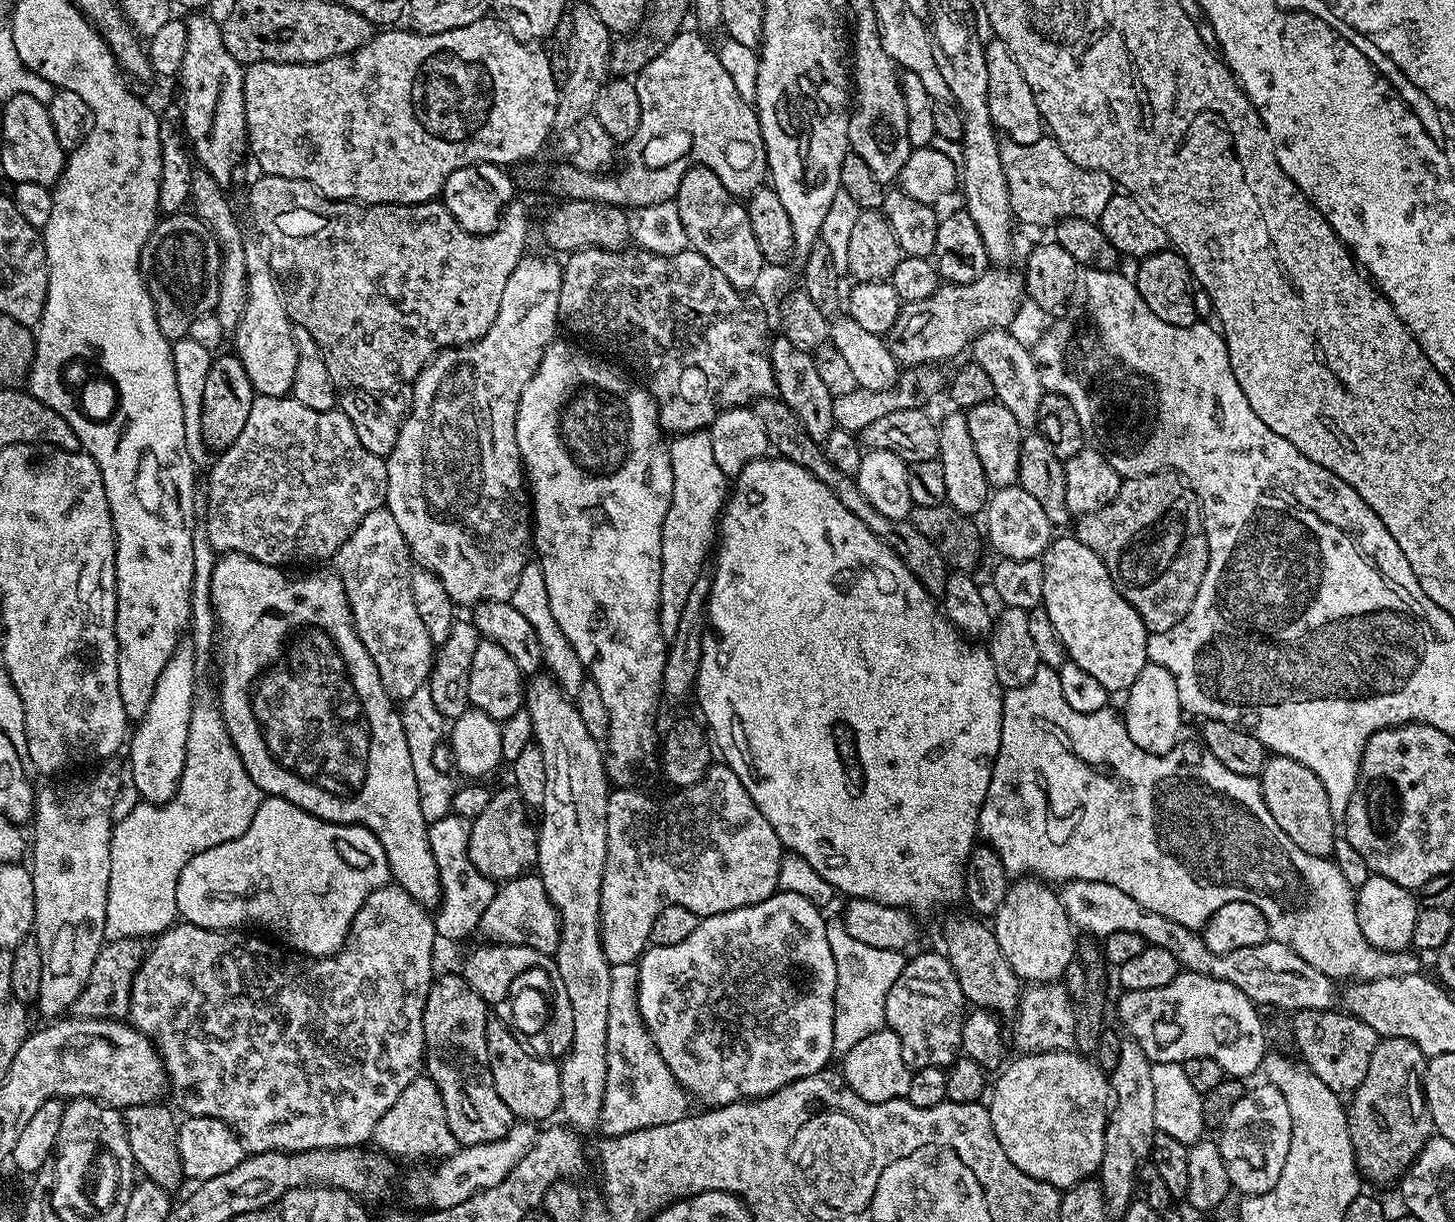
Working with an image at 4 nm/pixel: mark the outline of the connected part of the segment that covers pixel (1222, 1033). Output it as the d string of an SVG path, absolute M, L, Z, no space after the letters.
M1184 970L1158 990L1127 990L1123 995L1116 1004L1119 1027L1142 1046L1149 1060L1178 1064L1205 1056L1214 1058L1225 1074L1235 1078L1261 1071L1266 1055L1264 1024L1256 1013L1257 1005L1238 986Z

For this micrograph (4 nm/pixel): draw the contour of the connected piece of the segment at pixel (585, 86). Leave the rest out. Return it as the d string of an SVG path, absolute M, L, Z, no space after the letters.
M580 2L576 9L571 9L570 20L572 16L572 41L568 44L568 73L562 76L562 83L559 85L560 97L558 98L558 110L556 111L556 128L567 130L574 127L583 116L589 115L594 106L594 102L598 98L598 92L601 84L606 80L608 71L608 60L614 55L614 44L612 48L612 40L614 33L606 26L606 22L602 22L602 18L598 18L598 14L594 14L594 10L586 2Z

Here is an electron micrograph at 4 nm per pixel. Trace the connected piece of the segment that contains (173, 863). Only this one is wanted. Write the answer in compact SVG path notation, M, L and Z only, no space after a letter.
M204 686L197 687L196 701L192 704L192 713L190 714L190 734L186 738L186 762L182 766L182 778L176 784L176 793L168 799L165 804L149 804L141 802L134 806L134 810L130 810L130 814L126 814L126 818L116 820L112 837L110 838L110 886L108 887L108 897L106 898L106 922L104 923L104 939L111 941L116 939L138 939L138 938L155 938L161 932L165 932L167 928L172 927L178 920L178 878L182 874L184 867L190 862L190 858L194 858L198 854L202 854L202 850L210 850L210 846L222 846L222 842L230 842L237 840L242 834L246 834L246 830L250 826L250 822L254 822L254 814L258 814L258 806L262 799L260 787L254 782L254 778L250 778L250 774L246 774L246 766L242 762L242 758L238 754L238 750L232 745L230 734L226 730L224 720L220 716L219 707L208 705L208 692Z

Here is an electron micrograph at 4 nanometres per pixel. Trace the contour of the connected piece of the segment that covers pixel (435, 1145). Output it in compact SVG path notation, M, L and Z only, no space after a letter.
M427 1074L416 1076L414 1082L410 1082L402 1094L398 1094L398 1102L394 1102L394 1106L382 1114L378 1126L374 1126L371 1143L383 1155L397 1161L439 1162L456 1153L458 1145L446 1118L442 1094Z

